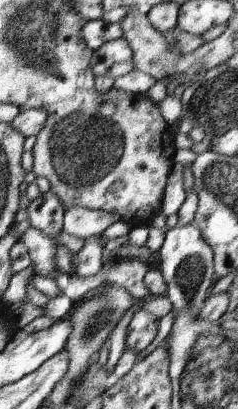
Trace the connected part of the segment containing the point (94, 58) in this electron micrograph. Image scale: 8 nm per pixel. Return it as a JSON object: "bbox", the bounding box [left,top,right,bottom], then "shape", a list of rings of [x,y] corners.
{"bbox":[90,37,134,81],"shape":[[[124,37],[102,43],[90,55],[90,71],[94,77],[104,75],[104,77],[110,77],[112,81],[116,81],[118,77],[130,73],[132,69],[134,69],[132,51],[130,51],[128,43],[124,41]]]}

